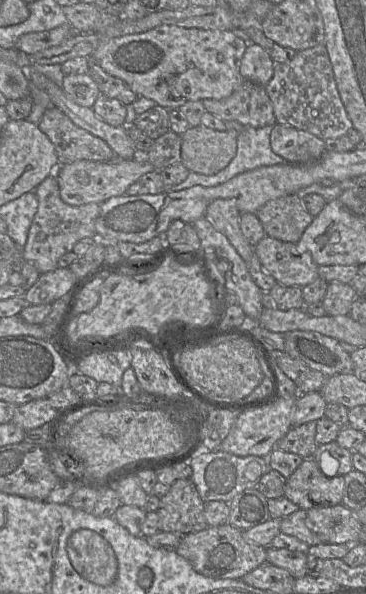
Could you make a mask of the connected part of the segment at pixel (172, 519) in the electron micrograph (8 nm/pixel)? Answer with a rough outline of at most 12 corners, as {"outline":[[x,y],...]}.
{"outline":[[176,479],[160,498],[160,531],[208,527],[192,479]]}

